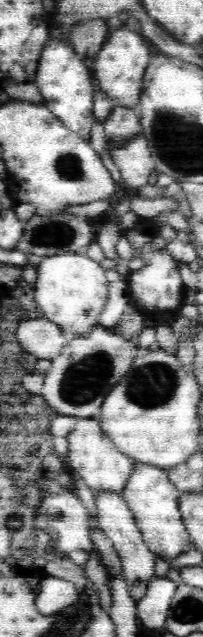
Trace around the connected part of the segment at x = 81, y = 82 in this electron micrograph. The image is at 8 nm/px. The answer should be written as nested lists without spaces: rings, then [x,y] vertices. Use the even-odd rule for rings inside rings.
[[[51,38],[40,54],[35,84],[50,112],[68,129],[80,134],[82,139],[89,140],[90,128],[96,122],[93,100],[96,85],[93,83],[91,68],[84,64],[84,58],[76,54],[65,41]]]

